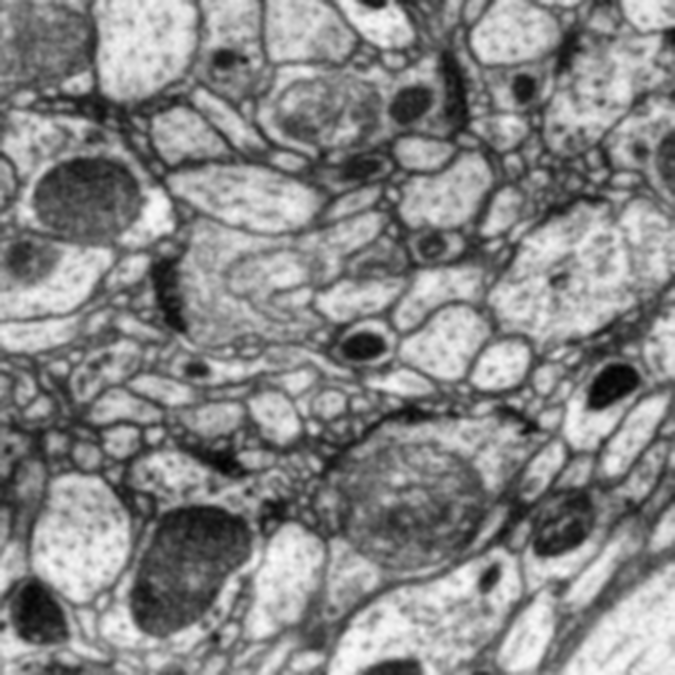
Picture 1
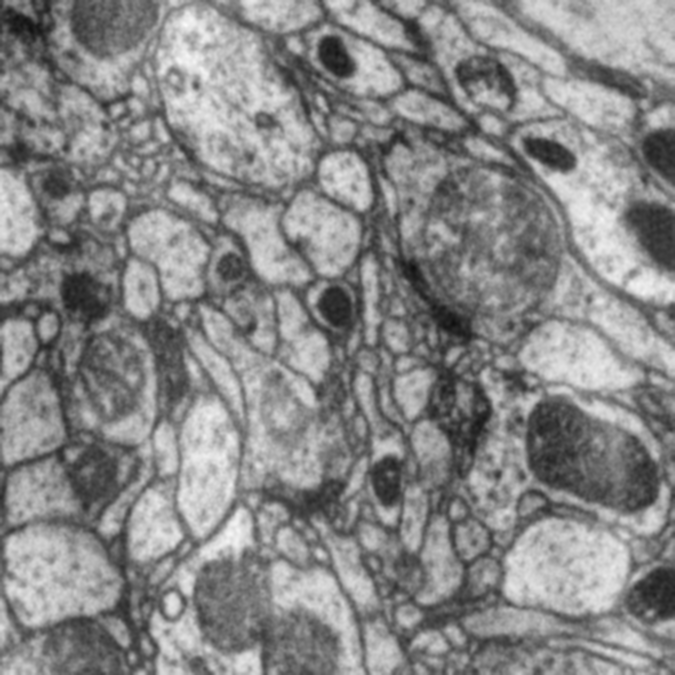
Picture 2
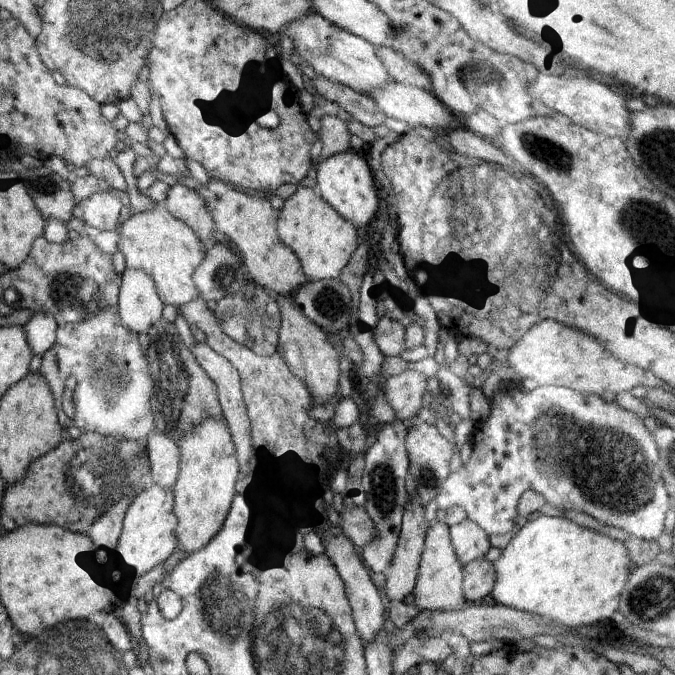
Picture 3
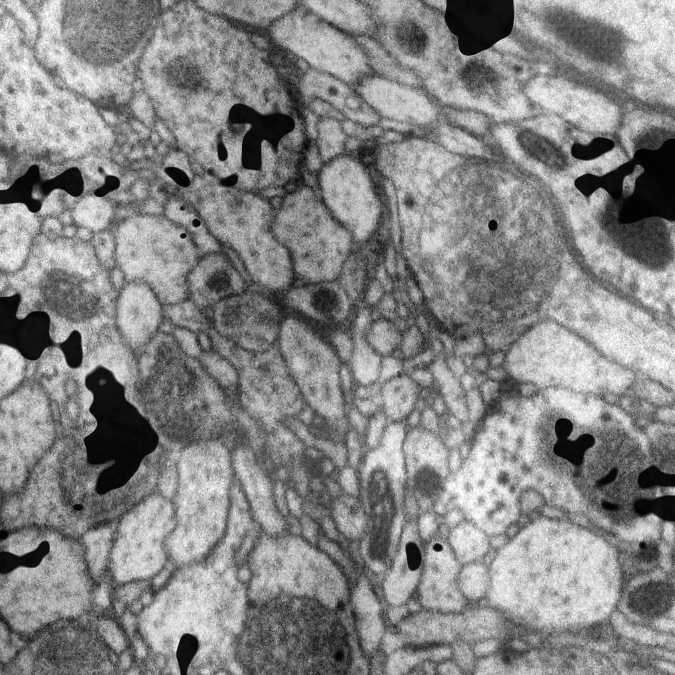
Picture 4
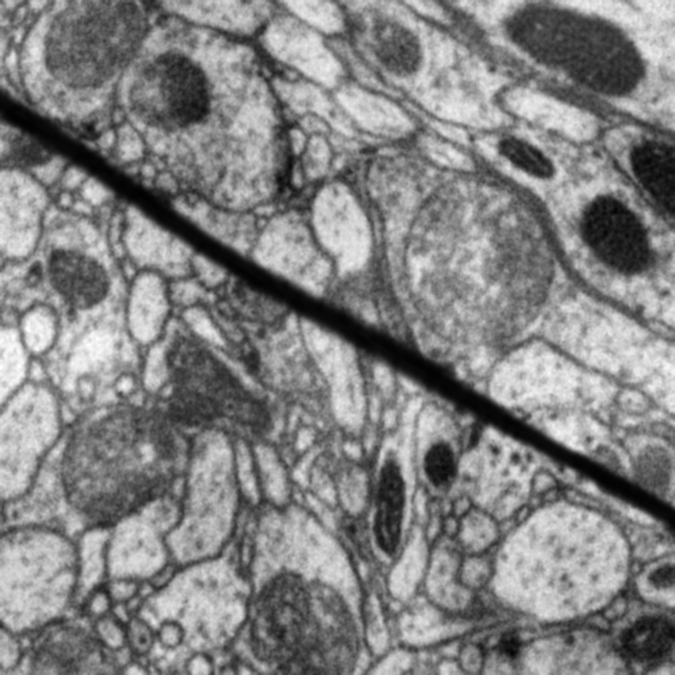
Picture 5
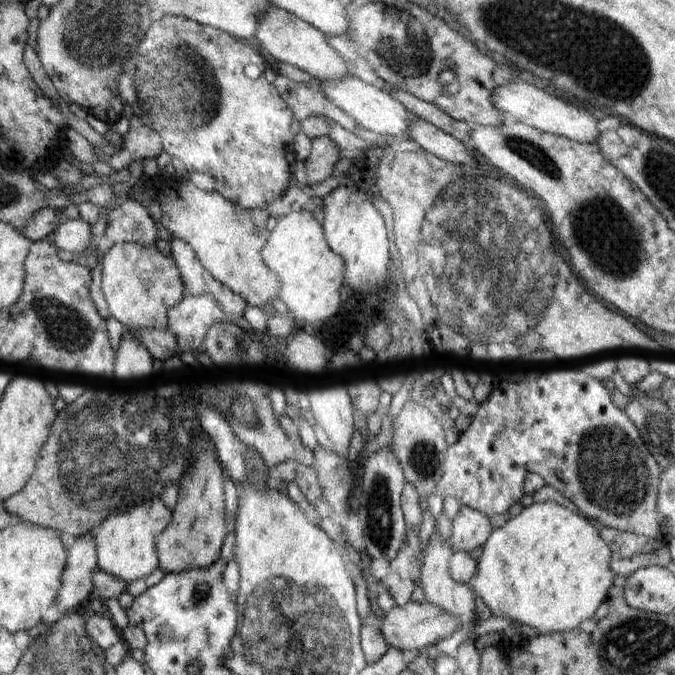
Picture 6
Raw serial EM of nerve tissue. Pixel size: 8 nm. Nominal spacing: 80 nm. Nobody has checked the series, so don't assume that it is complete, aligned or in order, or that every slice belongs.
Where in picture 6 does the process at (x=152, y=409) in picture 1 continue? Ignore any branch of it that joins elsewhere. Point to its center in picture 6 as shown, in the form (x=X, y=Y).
(x=436, y=581)

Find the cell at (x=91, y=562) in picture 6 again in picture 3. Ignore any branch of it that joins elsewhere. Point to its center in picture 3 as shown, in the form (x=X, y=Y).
(x=105, y=535)

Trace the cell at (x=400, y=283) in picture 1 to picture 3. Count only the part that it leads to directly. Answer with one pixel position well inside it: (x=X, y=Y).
(x=305, y=350)

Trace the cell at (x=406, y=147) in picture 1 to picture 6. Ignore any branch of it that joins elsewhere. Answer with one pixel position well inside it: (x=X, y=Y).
(x=134, y=364)

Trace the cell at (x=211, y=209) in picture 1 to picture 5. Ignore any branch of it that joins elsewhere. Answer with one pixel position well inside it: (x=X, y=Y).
(x=211, y=503)

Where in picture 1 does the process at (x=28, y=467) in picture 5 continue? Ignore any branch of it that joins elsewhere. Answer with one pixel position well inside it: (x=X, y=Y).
(x=297, y=28)

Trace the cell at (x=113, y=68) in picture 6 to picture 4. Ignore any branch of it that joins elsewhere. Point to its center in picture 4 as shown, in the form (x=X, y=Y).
(x=95, y=27)

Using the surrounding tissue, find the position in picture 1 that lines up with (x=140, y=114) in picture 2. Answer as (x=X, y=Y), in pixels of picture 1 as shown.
(x=587, y=174)

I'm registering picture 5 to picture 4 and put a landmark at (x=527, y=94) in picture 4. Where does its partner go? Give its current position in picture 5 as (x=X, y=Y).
(x=519, y=106)

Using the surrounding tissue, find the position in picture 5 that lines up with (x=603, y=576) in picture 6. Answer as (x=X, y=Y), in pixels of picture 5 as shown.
(x=617, y=572)

